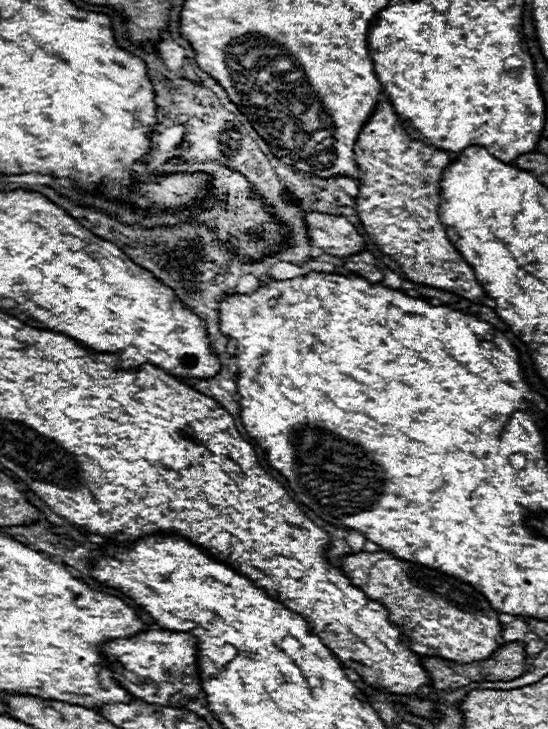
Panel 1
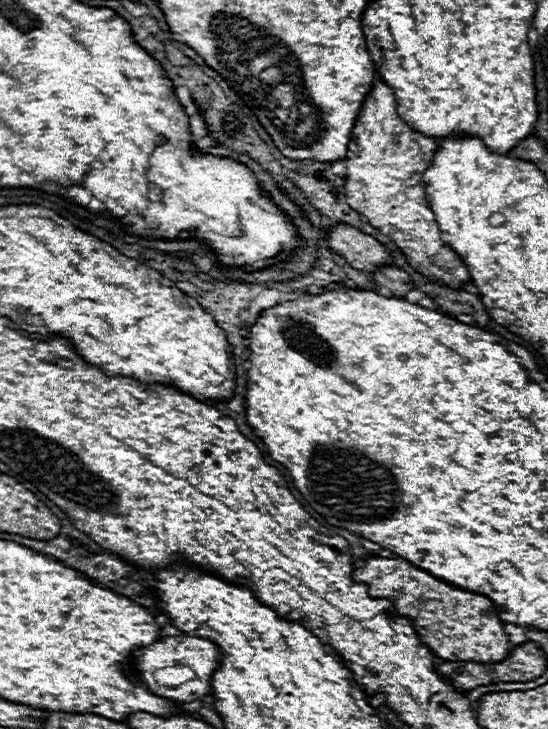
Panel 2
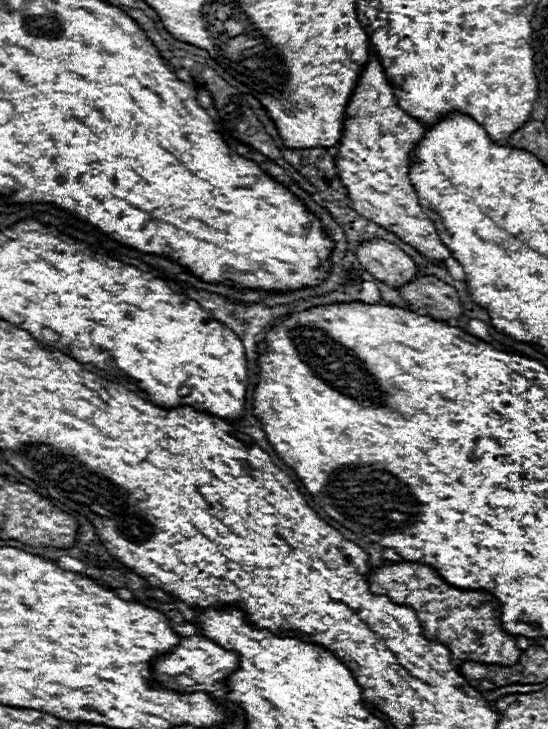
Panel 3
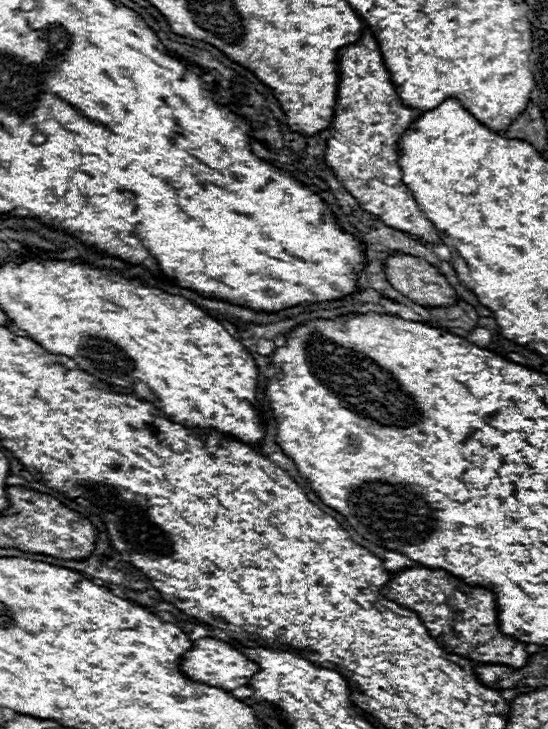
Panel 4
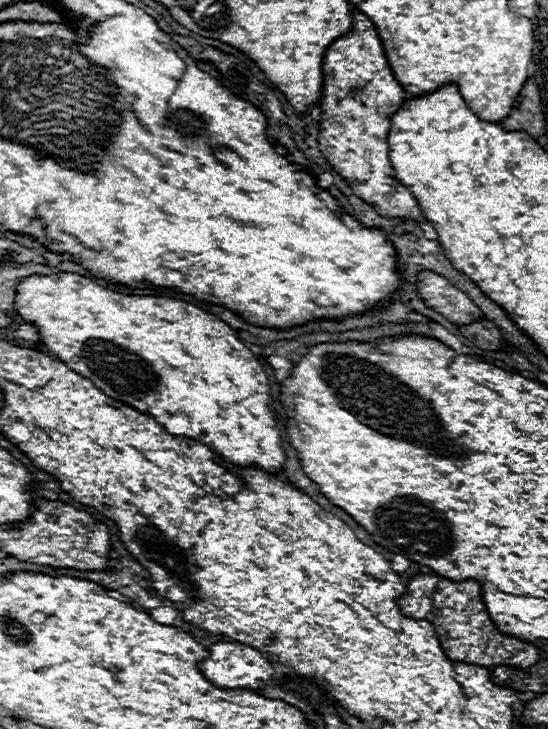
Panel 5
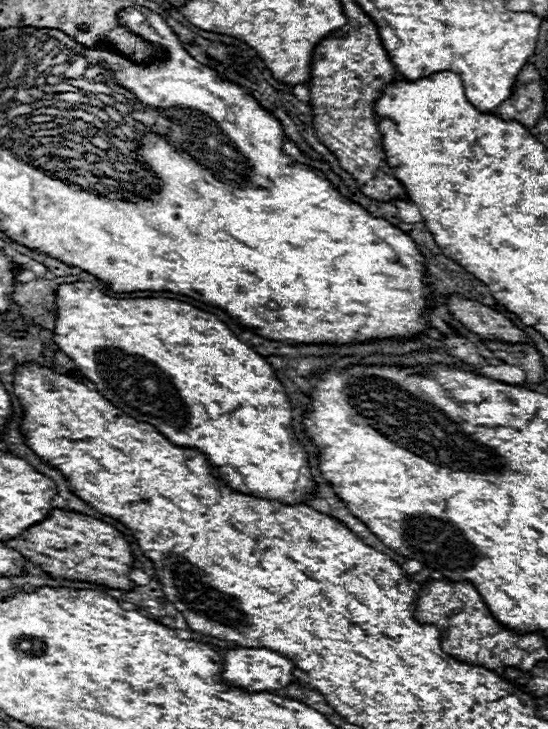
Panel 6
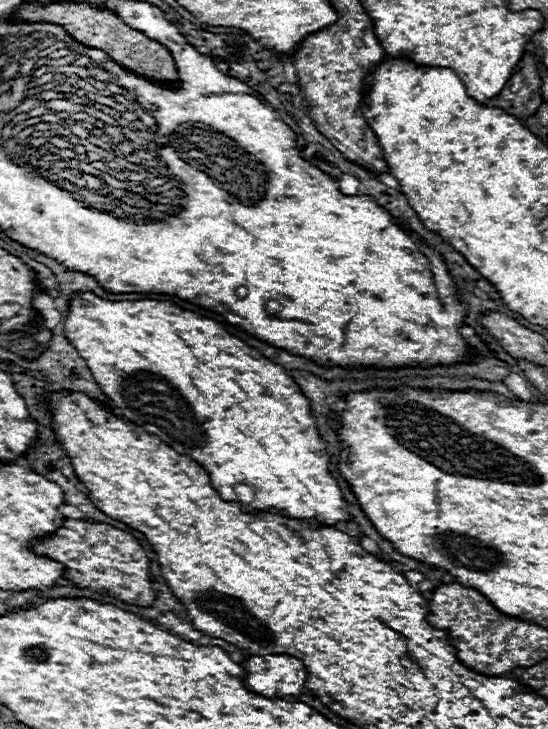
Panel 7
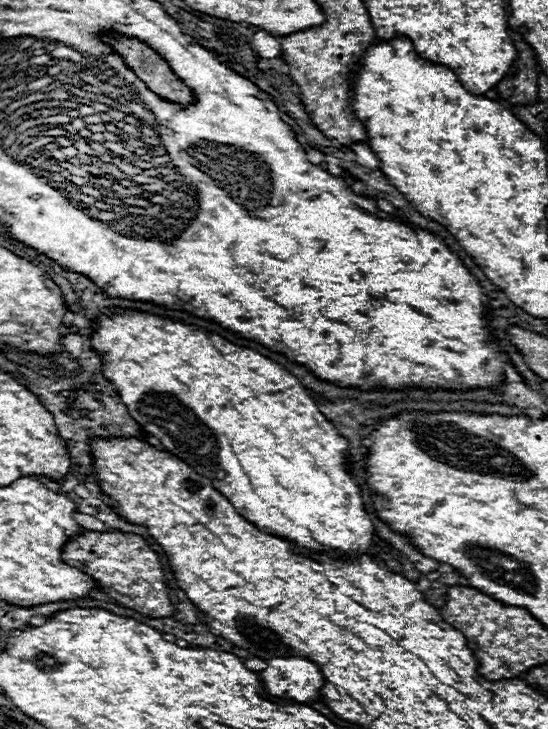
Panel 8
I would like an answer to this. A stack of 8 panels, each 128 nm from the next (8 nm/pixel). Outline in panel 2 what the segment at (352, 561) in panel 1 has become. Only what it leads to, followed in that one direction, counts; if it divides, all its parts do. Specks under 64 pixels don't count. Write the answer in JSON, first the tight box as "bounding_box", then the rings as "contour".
{"bounding_box":[354,558,510,662],"contour":[[[368,558],[362,568],[354,570],[354,580],[368,584],[368,594],[372,598],[388,598],[400,614],[408,616],[418,630],[420,640],[442,660],[448,662],[500,662],[510,654],[510,642],[508,634],[502,628],[502,620],[494,612],[494,602],[482,594],[468,592],[462,588],[456,588],[448,582],[438,580],[426,570],[420,570],[418,566],[402,560],[402,558]]]}

